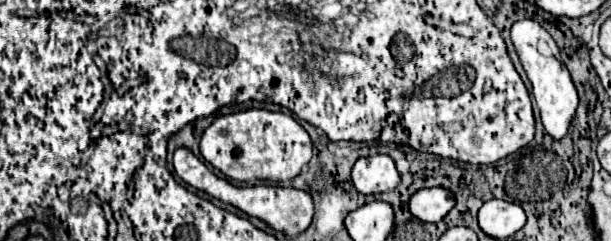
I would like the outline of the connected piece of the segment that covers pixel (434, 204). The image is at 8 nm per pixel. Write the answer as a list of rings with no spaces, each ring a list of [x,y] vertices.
[[[422,188],[410,198],[410,212],[422,222],[440,222],[454,202],[452,192],[446,188]]]

